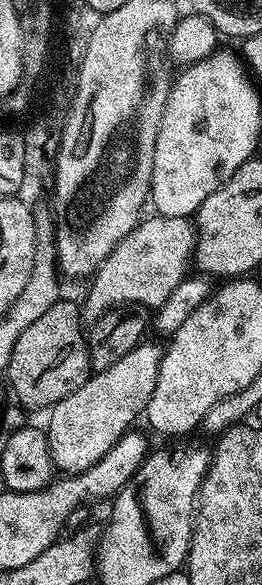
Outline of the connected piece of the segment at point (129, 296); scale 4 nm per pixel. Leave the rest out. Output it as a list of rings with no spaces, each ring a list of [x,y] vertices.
[[[149,214],[106,257],[87,284],[88,296],[82,302],[82,319],[91,325],[108,311],[133,305],[145,309],[160,307],[189,274],[196,250],[196,228],[191,218]]]

